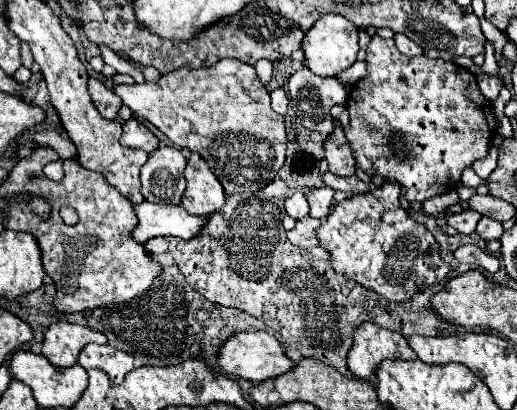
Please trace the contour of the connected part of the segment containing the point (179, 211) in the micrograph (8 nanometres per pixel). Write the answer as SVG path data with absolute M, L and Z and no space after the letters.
M143 202L135 206L135 214L139 224L133 232L137 242L147 242L155 236L177 236L189 240L199 236L205 230L209 216L193 216L181 204L179 206L163 206L153 202Z

